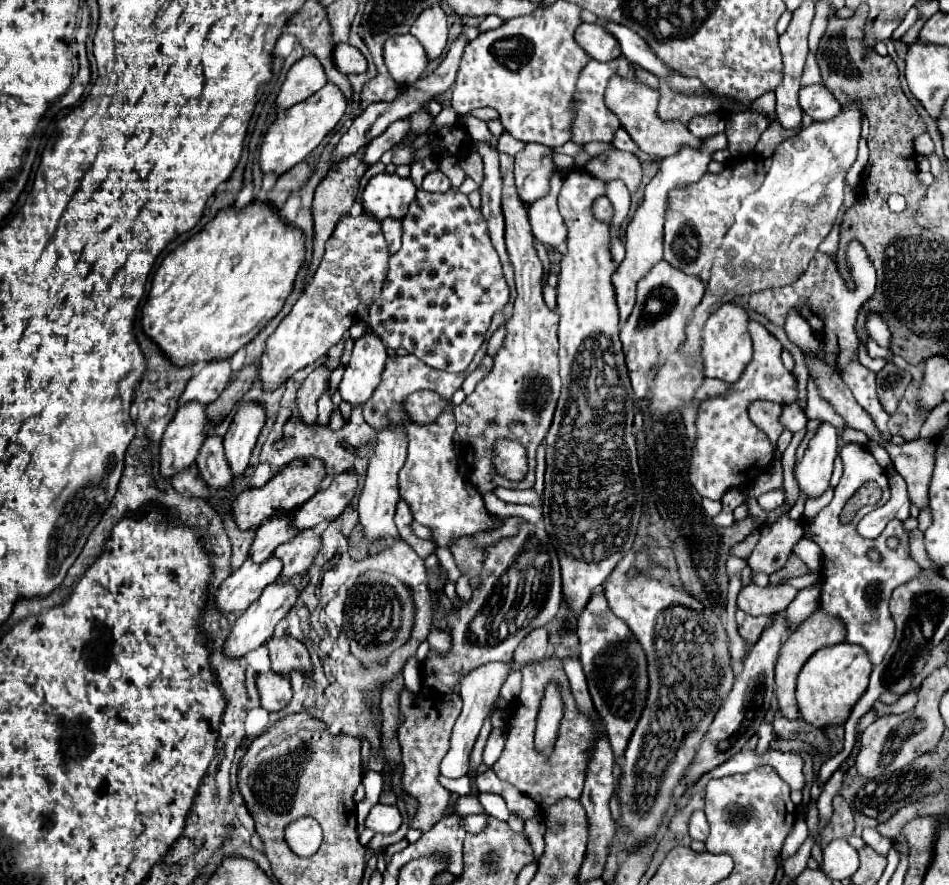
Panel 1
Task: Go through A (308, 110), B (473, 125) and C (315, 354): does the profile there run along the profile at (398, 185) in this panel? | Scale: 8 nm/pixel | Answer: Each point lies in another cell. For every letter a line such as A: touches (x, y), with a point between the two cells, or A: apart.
A: apart
B: apart
C: touches (371, 217)

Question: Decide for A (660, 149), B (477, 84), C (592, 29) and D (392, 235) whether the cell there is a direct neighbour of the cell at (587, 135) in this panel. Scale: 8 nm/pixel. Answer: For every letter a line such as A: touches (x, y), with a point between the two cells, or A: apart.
A: touches (604, 91)
B: touches (573, 99)
C: touches (605, 61)
D: apart

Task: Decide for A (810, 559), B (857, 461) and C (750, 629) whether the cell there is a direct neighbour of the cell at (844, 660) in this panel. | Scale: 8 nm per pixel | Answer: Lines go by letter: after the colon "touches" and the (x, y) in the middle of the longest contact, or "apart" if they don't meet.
A: apart
B: touches (863, 649)
C: apart

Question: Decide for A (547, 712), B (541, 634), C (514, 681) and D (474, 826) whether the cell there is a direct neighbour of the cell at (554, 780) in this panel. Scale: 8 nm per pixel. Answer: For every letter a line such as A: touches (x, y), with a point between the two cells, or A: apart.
A: touches (558, 725)
B: touches (535, 661)
C: touches (520, 685)
D: apart

